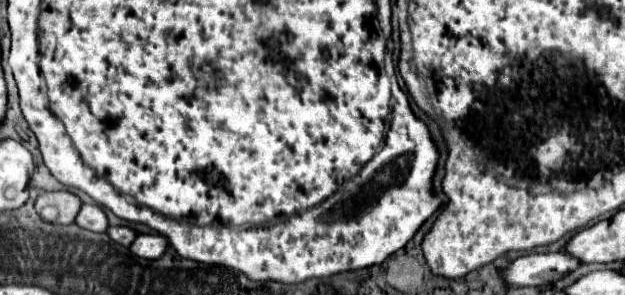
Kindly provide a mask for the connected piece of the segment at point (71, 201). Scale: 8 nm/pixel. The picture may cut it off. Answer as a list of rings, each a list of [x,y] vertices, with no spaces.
[[[52,191],[52,193],[40,193],[38,201],[36,201],[36,209],[44,209],[46,205],[56,205],[60,209],[60,215],[58,215],[58,221],[60,225],[70,225],[76,221],[76,215],[82,207],[82,201],[80,197],[76,197],[74,193],[70,191]]]

